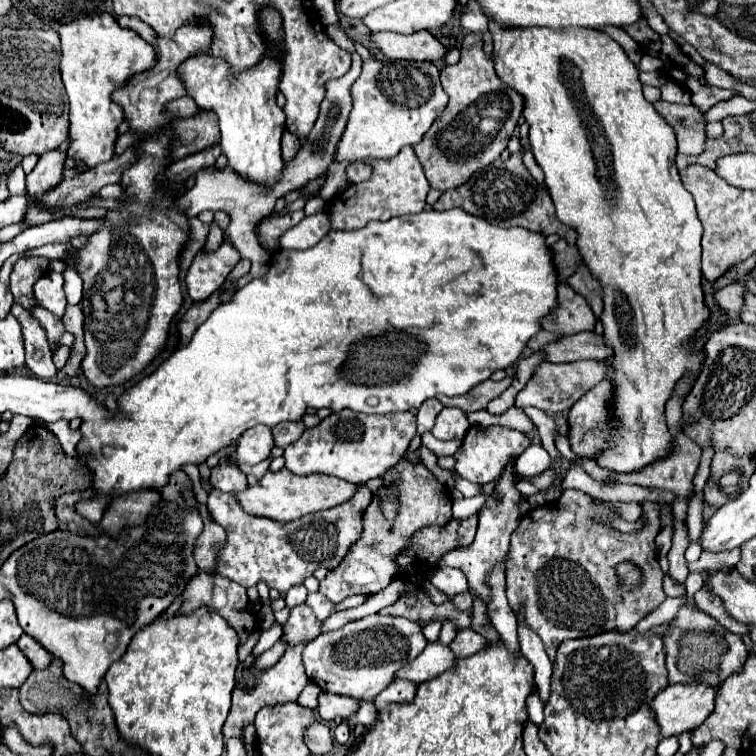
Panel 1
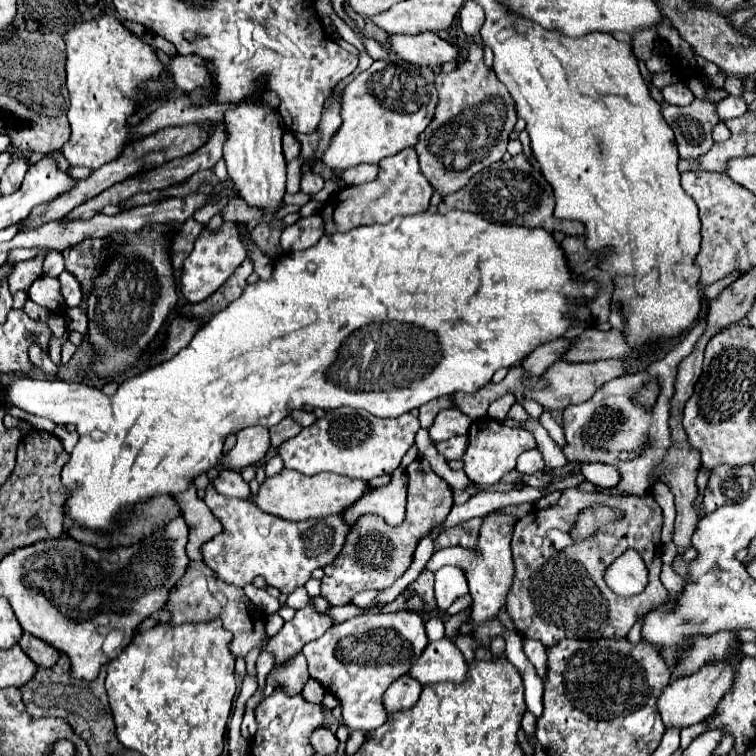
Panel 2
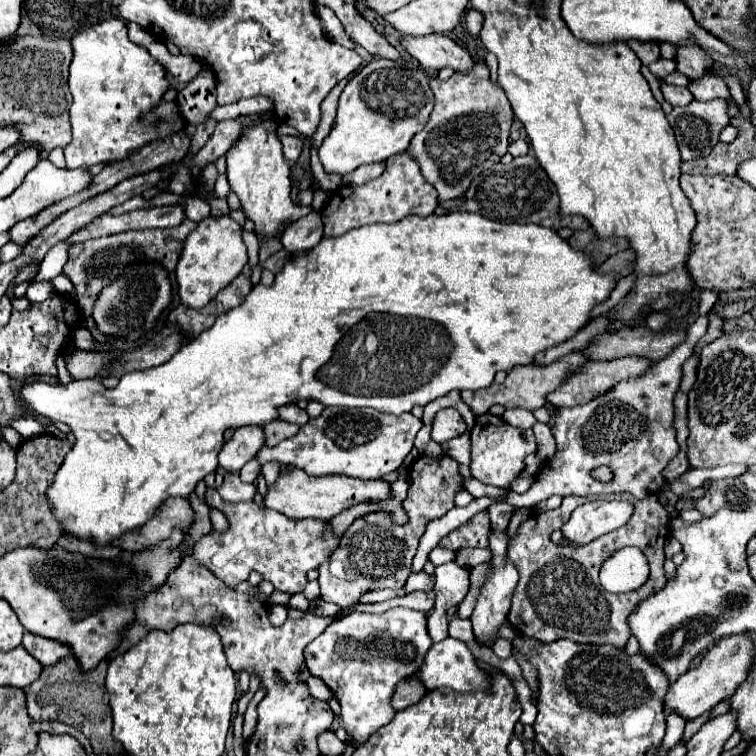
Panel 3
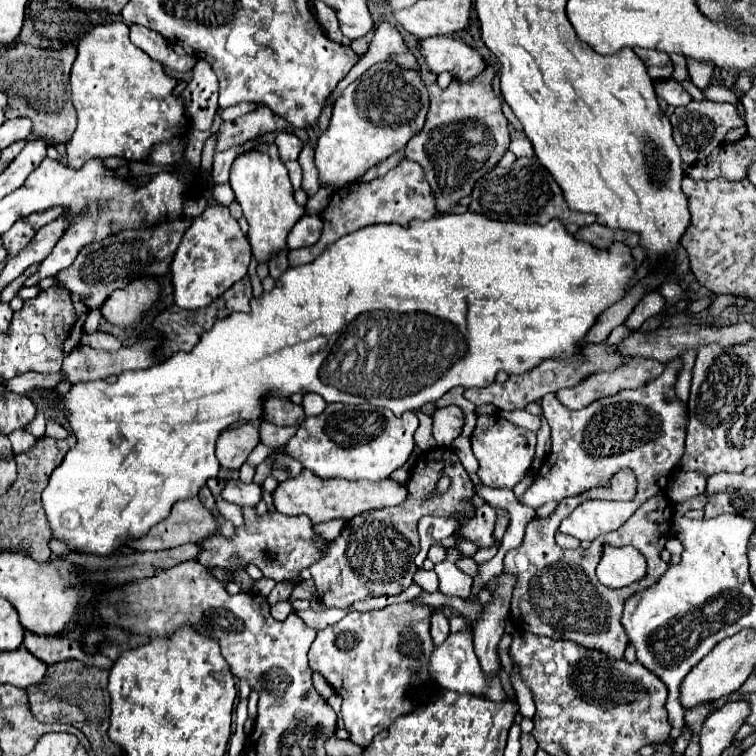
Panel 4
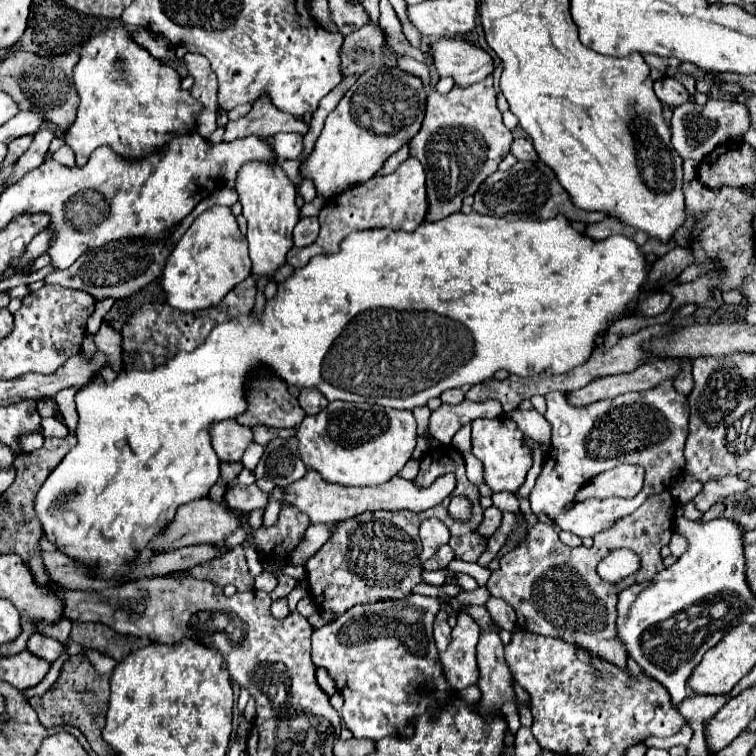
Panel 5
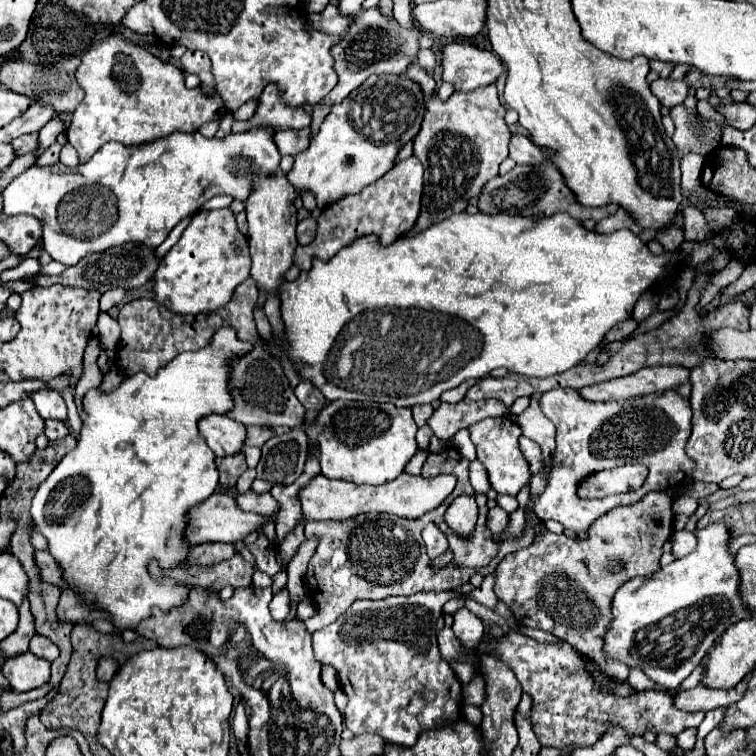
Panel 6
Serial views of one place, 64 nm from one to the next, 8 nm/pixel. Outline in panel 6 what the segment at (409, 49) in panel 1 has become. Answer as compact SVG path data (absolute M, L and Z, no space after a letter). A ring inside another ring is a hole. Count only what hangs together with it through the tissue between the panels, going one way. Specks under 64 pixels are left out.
M450 42L442 46L440 64L444 80L452 82L456 90L464 92L496 82L504 70L498 56L466 42Z

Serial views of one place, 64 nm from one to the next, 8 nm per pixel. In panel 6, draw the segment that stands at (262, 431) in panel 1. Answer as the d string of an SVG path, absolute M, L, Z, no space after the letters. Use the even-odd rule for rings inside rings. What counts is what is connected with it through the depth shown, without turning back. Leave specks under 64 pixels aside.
M206 416L200 424L200 434L216 456L234 456L242 452L246 428L228 416Z

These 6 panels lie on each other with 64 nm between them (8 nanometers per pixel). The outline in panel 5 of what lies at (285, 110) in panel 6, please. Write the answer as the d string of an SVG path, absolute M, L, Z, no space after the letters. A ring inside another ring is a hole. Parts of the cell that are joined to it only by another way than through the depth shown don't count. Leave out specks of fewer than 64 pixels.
M262 96L254 102L246 116L226 124L222 142L232 142L244 136L274 136L278 132L298 132L304 136L308 132L308 124L286 112L280 112L266 96Z

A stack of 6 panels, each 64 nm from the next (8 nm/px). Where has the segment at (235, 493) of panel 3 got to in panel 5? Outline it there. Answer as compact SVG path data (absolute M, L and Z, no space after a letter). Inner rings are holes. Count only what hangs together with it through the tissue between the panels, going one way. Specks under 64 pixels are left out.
M234 482L226 494L224 494L224 500L234 506L234 508L240 508L244 514L256 510L256 508L266 508L268 506L268 494L262 492L256 484L250 484L250 486L242 486L238 482Z

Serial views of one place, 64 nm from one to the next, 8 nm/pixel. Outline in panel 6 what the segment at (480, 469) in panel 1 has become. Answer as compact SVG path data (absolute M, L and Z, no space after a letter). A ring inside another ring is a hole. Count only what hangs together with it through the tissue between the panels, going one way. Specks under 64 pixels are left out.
M504 416L504 418L484 418L476 424L472 424L468 430L470 430L472 442L476 446L476 456L486 466L490 486L498 494L516 496L520 492L520 488L530 482L530 468L518 446L518 438L522 434L520 426L512 418Z

